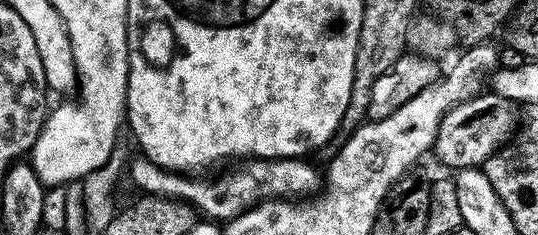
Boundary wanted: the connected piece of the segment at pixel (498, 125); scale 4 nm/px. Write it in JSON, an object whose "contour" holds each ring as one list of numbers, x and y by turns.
{"contour":[[494,90,484,91,445,114,435,139,434,155,439,155,440,162,451,170,486,165,497,150,510,141,507,139,516,135,520,124,521,112,515,101,506,100]]}

